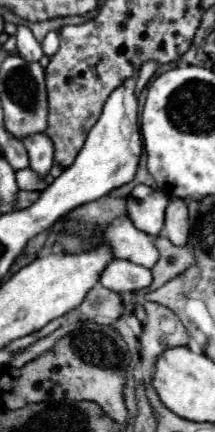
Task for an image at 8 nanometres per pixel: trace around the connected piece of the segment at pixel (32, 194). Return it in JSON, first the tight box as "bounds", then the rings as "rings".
{"bounds":[18,191,40,209],"rings":[[[20,191],[18,193],[18,209],[26,209],[32,203],[36,203],[40,197],[40,191]]]}

